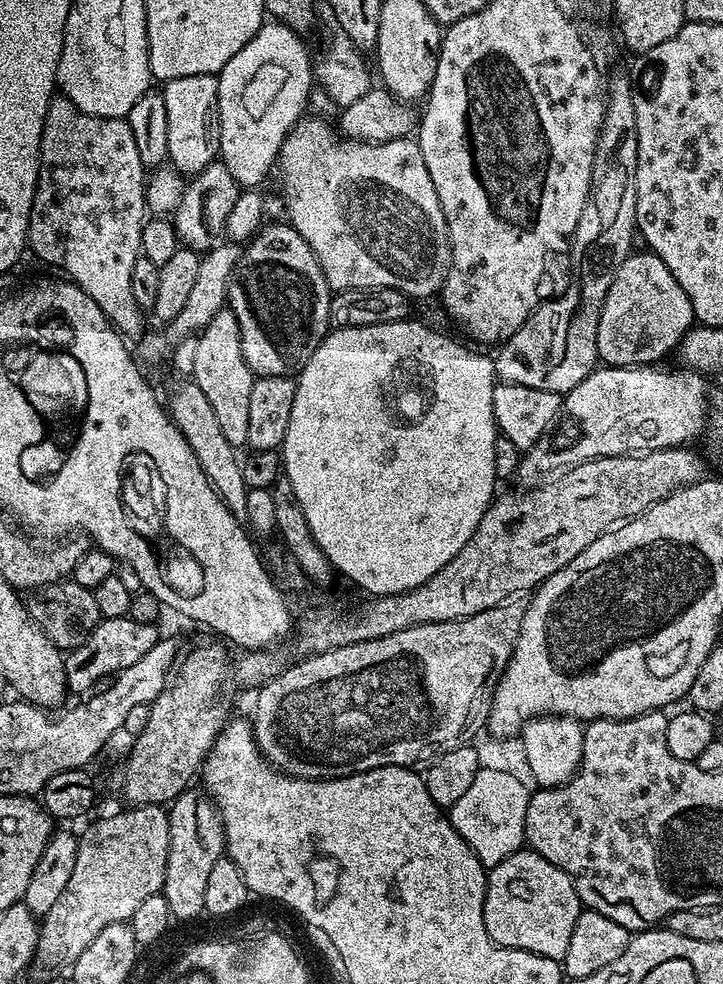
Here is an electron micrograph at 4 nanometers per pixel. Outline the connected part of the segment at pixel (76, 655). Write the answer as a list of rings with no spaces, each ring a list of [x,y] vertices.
[[[131,615],[109,620],[101,619],[100,625],[93,630],[90,638],[86,638],[82,646],[71,649],[64,656],[64,669],[69,689],[73,693],[75,691],[84,692],[83,694],[91,693],[101,683],[99,680],[103,676],[111,677],[126,666],[134,666],[134,662],[138,662],[138,658],[142,658],[142,654],[146,654],[150,646],[154,646],[162,639],[162,632],[158,629],[156,624],[138,622],[132,619]]]

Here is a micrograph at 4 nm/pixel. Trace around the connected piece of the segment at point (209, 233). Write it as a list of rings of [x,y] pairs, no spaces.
[[[223,162],[211,164],[195,173],[185,183],[182,198],[170,216],[181,245],[203,254],[221,243],[226,236],[226,220],[230,218],[230,210],[233,209],[234,202],[238,202],[241,191],[234,174],[226,170]]]

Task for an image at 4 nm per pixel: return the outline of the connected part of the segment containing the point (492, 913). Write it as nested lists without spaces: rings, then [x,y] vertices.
[[[531,850],[510,854],[487,873],[484,895],[484,925],[490,938],[503,948],[517,948],[563,961],[570,947],[574,922],[582,911],[580,895],[565,872]]]

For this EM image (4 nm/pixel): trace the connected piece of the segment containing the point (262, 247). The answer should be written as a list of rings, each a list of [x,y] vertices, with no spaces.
[[[287,222],[265,223],[241,251],[240,261],[236,264],[228,283],[226,301],[234,318],[238,318],[242,358],[246,358],[252,373],[257,377],[295,377],[301,372],[306,362],[310,362],[310,354],[318,350],[318,346],[330,331],[328,315],[333,295],[326,282],[326,274],[322,274],[322,266],[318,266],[318,258],[306,242],[306,238],[302,238],[302,234],[298,234],[298,230],[294,230]]]

